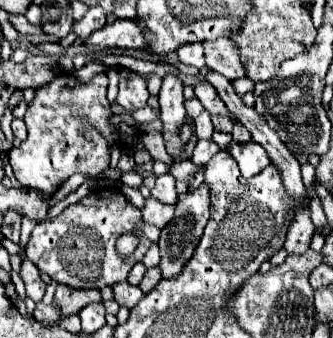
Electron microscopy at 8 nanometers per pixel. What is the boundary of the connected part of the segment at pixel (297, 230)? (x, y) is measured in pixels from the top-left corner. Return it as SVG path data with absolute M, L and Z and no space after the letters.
M298 207L296 215L294 215L294 221L292 221L292 227L288 229L288 235L286 235L286 243L284 243L286 253L294 255L294 253L308 251L314 231L316 231L316 227L310 219L310 209L308 207Z

